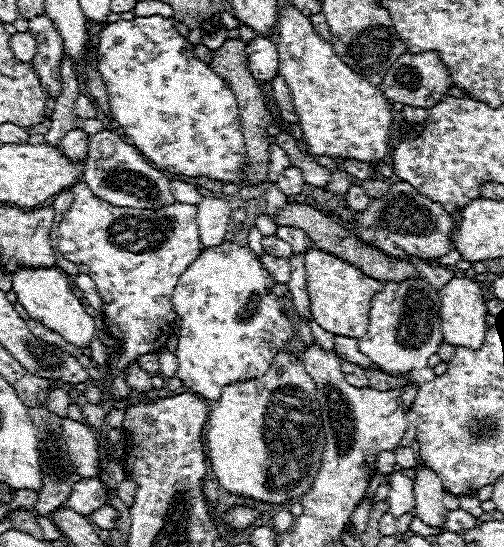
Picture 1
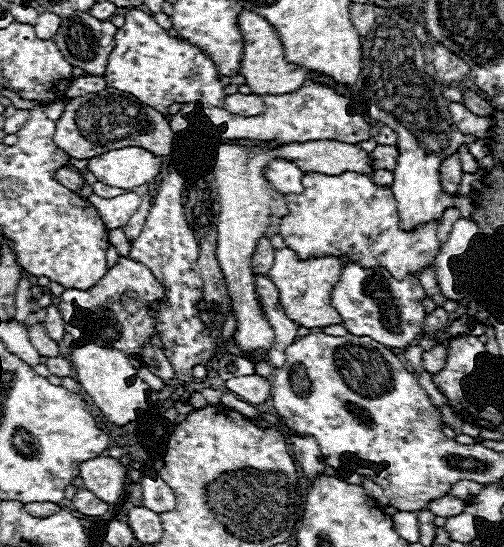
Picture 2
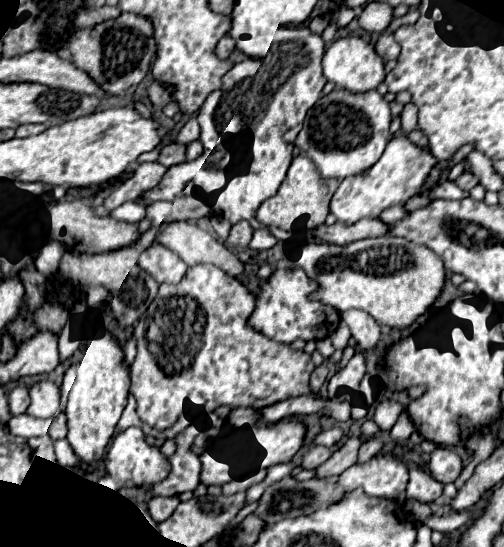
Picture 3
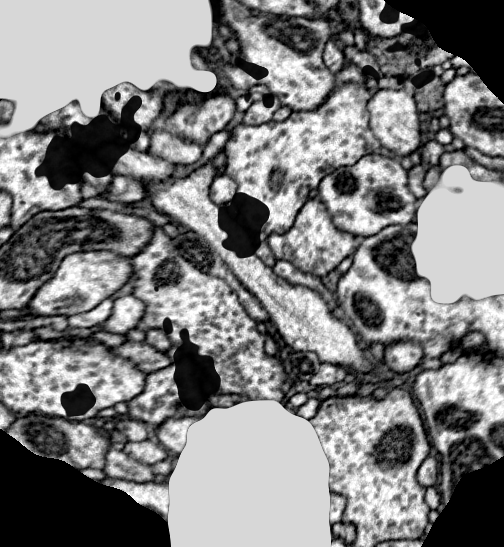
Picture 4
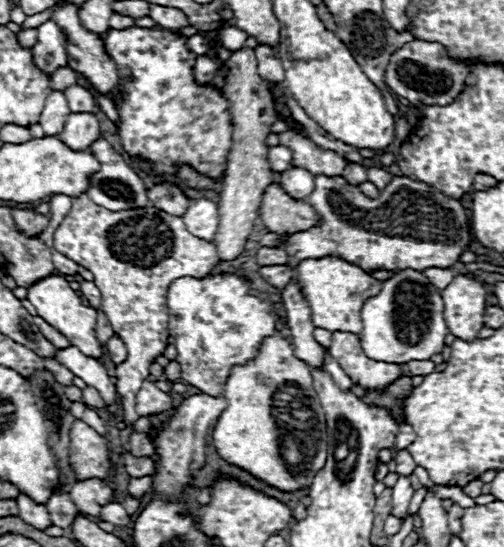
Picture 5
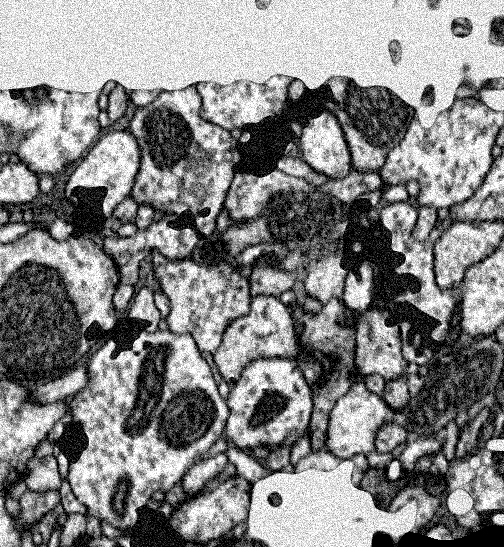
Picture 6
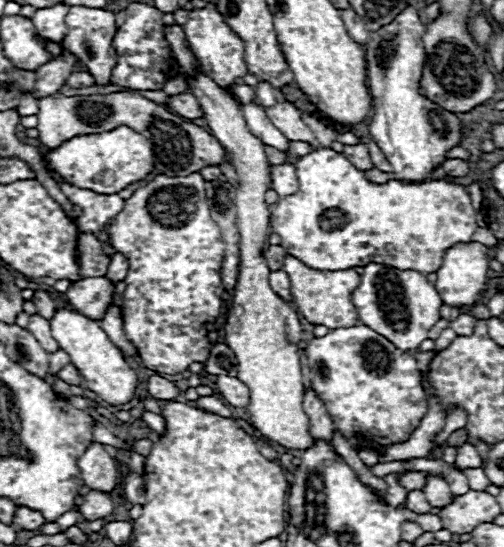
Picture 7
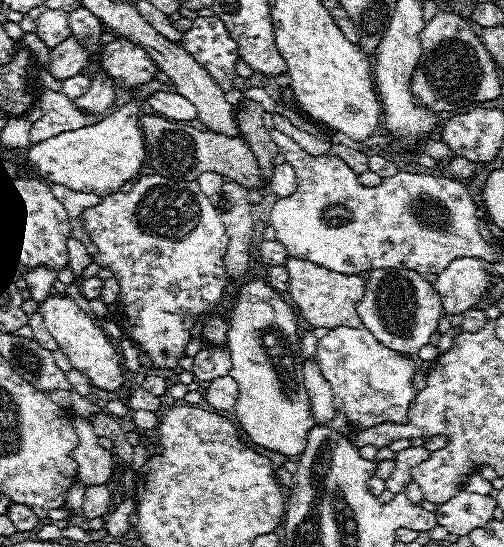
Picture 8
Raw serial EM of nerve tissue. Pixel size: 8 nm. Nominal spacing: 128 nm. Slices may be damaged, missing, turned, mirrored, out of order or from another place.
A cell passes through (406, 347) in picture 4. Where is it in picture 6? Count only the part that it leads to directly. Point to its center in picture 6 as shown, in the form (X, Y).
(71, 382)

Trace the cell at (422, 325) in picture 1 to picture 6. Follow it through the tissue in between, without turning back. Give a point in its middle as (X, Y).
(270, 406)

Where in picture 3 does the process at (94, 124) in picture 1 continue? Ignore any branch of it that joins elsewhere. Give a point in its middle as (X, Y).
(26, 425)

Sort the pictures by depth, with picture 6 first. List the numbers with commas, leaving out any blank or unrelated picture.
6, 2, 4, 7, 8, 3, 5, 1

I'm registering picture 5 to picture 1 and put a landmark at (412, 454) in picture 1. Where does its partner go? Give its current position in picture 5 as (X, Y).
(411, 449)

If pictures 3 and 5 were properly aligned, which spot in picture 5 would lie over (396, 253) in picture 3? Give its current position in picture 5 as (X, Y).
(304, 413)

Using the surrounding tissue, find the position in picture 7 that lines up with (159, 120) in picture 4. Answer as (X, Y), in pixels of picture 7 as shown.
(282, 92)

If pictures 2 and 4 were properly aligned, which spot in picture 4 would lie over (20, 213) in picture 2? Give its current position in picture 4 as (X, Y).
(30, 385)

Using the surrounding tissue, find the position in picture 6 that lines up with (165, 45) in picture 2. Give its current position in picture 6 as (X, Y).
(474, 145)

